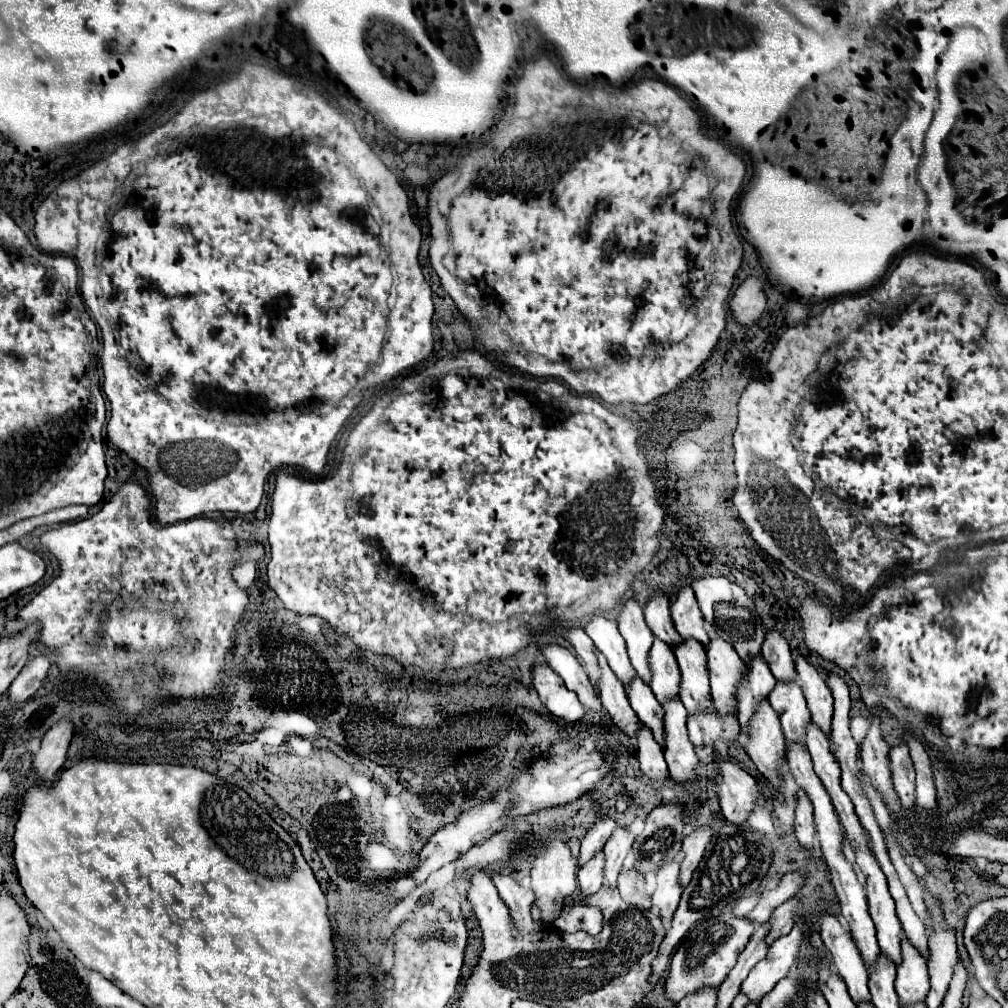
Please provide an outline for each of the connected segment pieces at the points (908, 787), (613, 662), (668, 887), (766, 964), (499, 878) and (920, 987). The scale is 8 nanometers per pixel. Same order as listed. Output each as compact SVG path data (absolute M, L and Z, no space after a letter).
M907 744L891 746L889 758L891 758L891 772L893 772L895 790L901 798L903 810L909 812L915 806L915 770L913 770L913 762L911 762Z
M595 616L585 626L585 632L595 642L597 650L601 650L605 654L605 658L609 662L609 668L615 672L615 676L627 688L637 678L637 674L635 674L635 670L629 662L623 636L617 630L617 622L607 618L607 616Z
M677 856L673 862L659 868L657 890L651 896L651 904L653 904L651 908L657 912L657 916L661 918L665 928L671 926L673 912L677 910L679 898L683 892L679 886L679 860L681 860L681 856Z
M799 922L787 936L781 936L771 944L769 954L749 972L741 984L741 992L749 998L749 1002L759 1002L767 992L775 988L781 978L787 976L799 954L799 946L805 934L807 926Z
M497 874L493 876L493 884L499 890L501 900L509 906L511 922L515 922L517 934L537 934L543 924L539 920L531 918L531 904L533 904L533 892L519 886L509 876Z
M901 932L901 964L897 964L895 990L901 1004L925 1000L929 992L927 962L923 954L917 954L915 946L909 946L903 932Z

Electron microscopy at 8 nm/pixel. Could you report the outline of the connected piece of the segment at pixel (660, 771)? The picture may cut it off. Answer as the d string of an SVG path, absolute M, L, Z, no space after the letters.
M641 726L639 730L639 744L637 744L637 758L639 758L639 768L641 772L655 780L655 782L665 782L669 778L667 772L667 762L663 758L663 750L661 746L653 740L651 732Z

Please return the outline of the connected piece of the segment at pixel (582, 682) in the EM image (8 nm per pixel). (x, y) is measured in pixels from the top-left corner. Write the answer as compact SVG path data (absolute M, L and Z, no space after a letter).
M547 644L547 646L541 648L541 652L545 654L547 664L565 680L565 686L577 694L579 702L587 710L591 710L591 712L603 710L601 700L599 700L593 684L589 682L583 666L573 656L573 652L569 652L567 648L563 648L559 644Z

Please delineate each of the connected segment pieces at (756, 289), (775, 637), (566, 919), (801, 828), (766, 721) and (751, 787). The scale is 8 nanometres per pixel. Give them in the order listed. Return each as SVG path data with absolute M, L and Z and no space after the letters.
M747 278L737 290L733 300L729 302L729 310L733 314L733 320L745 328L753 326L763 310L765 310L765 292L763 282L757 278Z
M767 632L763 650L761 650L771 674L779 680L779 682L793 682L797 672L795 672L795 662L791 658L791 650L789 644L785 642L785 638L777 632Z
M575 901L565 906L553 924L563 932L587 932L589 936L597 936L603 928L603 914L597 906L582 908Z
M803 790L797 792L797 810L795 810L795 834L799 844L805 850L815 846L815 826L813 826L813 806Z
M767 700L761 702L759 708L755 710L749 724L749 734L741 732L739 744L751 756L757 770L767 778L767 782L779 788L781 784L779 760L785 758L787 742L785 736L781 734L777 712L769 706Z
M719 758L717 762L719 762L719 772L723 774L721 784L717 784L723 816L731 824L743 826L749 814L761 804L763 790L749 772L739 768L739 764Z

